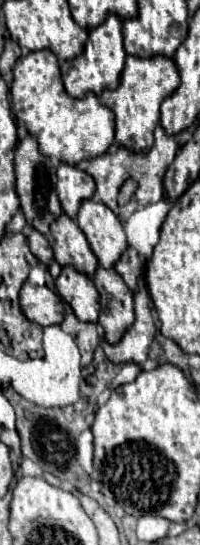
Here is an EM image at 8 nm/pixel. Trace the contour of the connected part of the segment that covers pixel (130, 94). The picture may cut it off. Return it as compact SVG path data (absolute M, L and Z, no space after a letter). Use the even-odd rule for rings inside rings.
M128 55L120 83L116 89L104 89L100 93L100 101L114 111L116 117L116 139L120 145L134 149L134 151L146 151L154 143L154 127L160 121L160 103L180 85L178 69L174 59L164 55L154 57L136 57Z

